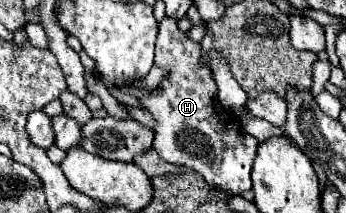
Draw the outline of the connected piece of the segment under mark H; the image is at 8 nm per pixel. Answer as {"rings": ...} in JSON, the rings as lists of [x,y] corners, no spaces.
{"rings":[[[170,16],[160,22],[158,30],[156,66],[166,70],[168,76],[164,76],[148,96],[140,98],[142,110],[154,118],[154,150],[166,162],[190,166],[202,174],[208,184],[230,194],[250,190],[250,170],[258,140],[246,134],[240,120],[220,104],[212,72],[200,60],[200,42],[190,40],[188,34],[178,28],[178,20],[170,20]]]}

